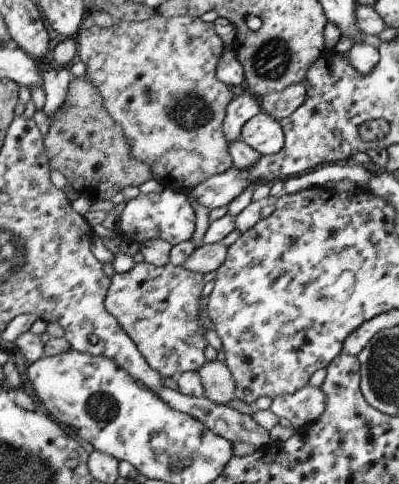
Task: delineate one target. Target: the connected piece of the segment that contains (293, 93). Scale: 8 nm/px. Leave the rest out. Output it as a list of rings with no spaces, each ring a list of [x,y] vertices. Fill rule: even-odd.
[[[303,82],[289,85],[283,90],[268,94],[262,97],[261,108],[270,117],[278,121],[293,114],[301,103],[305,102],[307,89]]]

